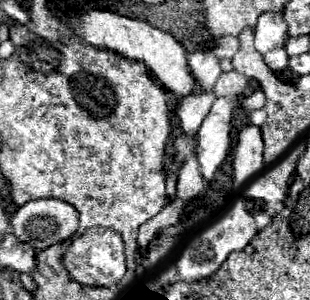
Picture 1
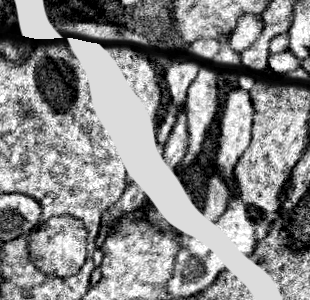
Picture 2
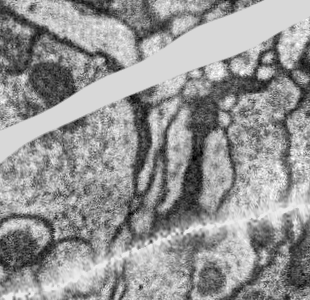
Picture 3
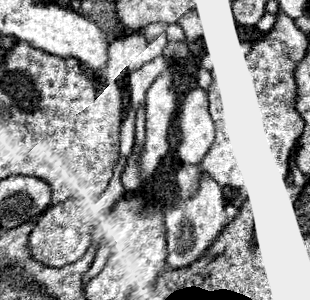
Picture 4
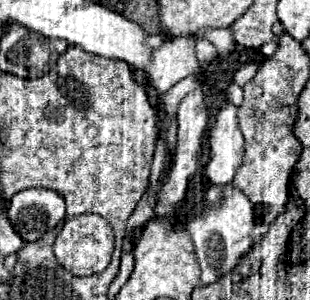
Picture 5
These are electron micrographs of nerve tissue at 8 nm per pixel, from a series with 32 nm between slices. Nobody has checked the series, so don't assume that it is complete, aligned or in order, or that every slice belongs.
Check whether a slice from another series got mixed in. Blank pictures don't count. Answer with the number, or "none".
none

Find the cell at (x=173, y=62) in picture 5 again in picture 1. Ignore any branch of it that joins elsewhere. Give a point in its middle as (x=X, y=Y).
(x=206, y=68)

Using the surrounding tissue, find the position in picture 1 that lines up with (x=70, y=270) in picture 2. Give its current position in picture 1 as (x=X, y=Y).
(x=109, y=282)

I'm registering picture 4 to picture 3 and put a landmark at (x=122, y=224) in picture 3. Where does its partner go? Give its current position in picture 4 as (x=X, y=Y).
(x=110, y=180)

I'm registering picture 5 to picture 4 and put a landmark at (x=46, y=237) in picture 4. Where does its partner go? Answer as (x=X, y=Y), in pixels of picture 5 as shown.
(x=69, y=248)

